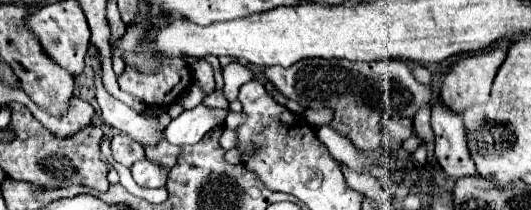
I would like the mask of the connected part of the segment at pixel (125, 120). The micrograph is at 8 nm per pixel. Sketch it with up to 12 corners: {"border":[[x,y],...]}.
{"border":[[89,44],[96,99],[107,126],[141,146],[157,146],[171,122],[135,112],[104,88],[98,48]]}

